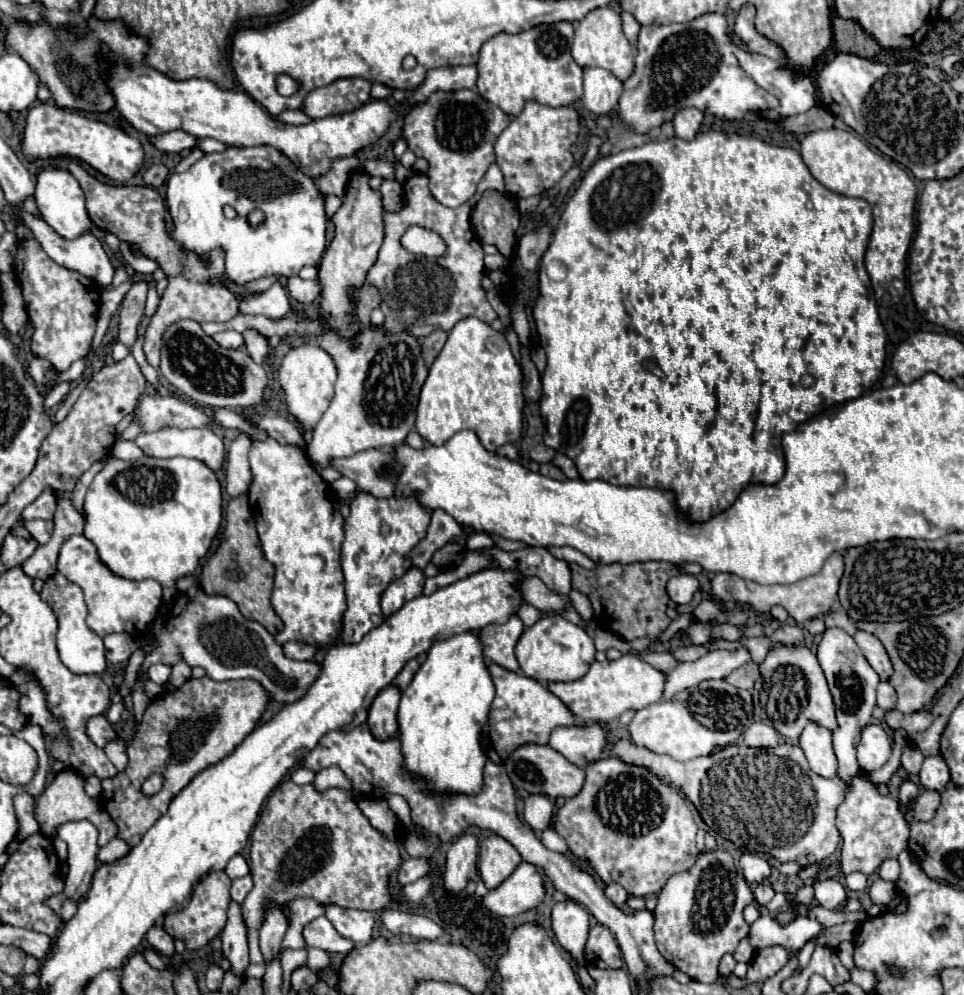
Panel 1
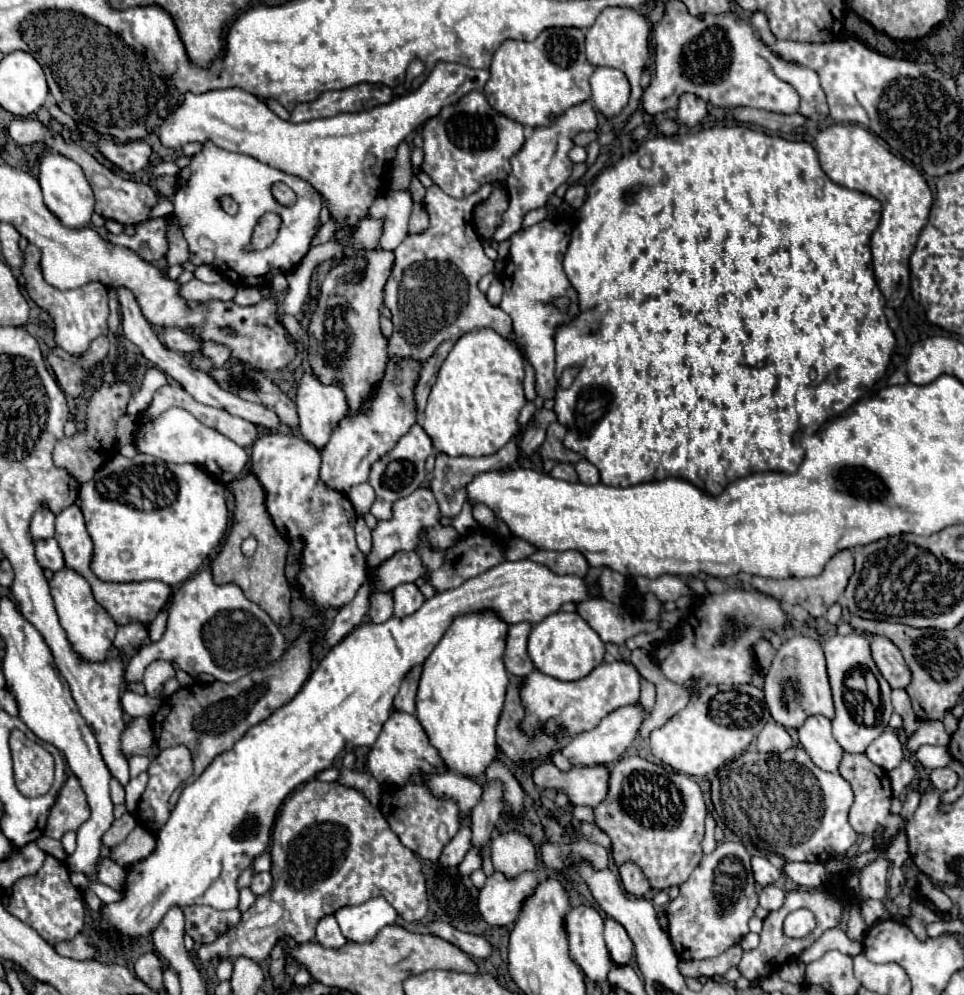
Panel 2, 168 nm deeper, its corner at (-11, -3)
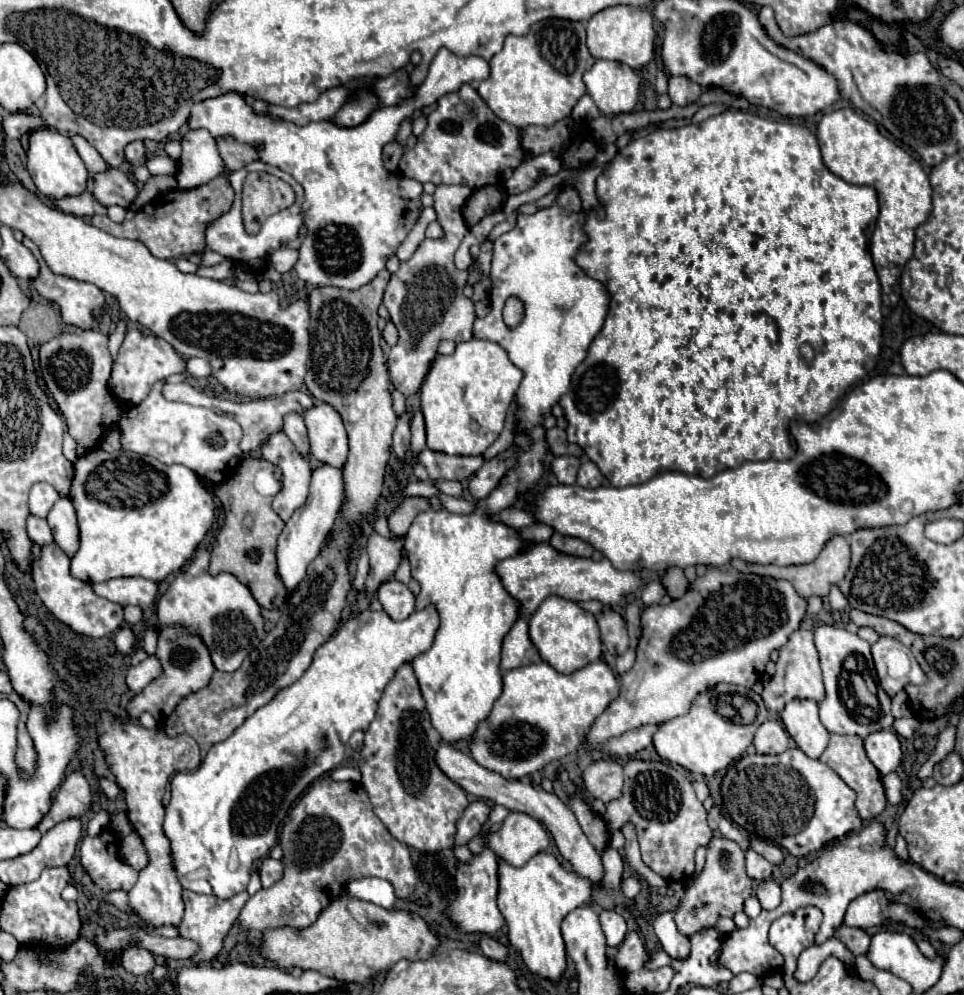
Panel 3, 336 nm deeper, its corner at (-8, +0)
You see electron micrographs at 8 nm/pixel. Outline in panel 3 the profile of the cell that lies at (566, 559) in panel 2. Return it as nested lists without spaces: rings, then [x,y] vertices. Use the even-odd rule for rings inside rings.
[[[555,532],[549,540],[549,544],[553,548],[557,548],[559,552],[565,554],[573,554],[573,556],[585,556],[589,558],[593,554],[593,546],[589,542],[583,542],[581,538],[571,538],[571,536],[563,536],[559,532]]]

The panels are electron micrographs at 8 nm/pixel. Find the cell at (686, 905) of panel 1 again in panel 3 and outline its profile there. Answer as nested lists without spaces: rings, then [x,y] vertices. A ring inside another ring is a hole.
[[[715,834],[707,844],[705,870],[693,880],[691,886],[687,886],[687,892],[675,910],[679,932],[691,936],[703,928],[713,926],[719,916],[733,918],[735,912],[743,910],[743,902],[751,896],[751,888],[751,878],[745,874],[745,852],[739,848],[737,842]]]

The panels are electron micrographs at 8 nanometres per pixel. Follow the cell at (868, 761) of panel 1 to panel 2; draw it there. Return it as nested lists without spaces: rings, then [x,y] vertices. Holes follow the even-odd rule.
[[[884,731],[880,737],[876,737],[868,749],[866,749],[866,757],[876,763],[878,767],[882,767],[886,773],[890,773],[892,769],[896,769],[900,765],[900,761],[904,759],[904,751],[902,751],[902,743],[898,739],[898,735],[894,731]]]

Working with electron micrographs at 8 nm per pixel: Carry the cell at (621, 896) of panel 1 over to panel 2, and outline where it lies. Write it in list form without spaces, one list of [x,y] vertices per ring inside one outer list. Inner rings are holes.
[[[626,863],[626,865],[620,867],[620,881],[622,881],[624,891],[634,895],[634,897],[644,897],[650,891],[650,885],[648,885],[646,877],[632,863]]]

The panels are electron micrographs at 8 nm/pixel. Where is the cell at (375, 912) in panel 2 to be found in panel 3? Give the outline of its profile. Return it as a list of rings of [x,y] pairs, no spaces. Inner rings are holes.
[[[361,878],[361,880],[351,880],[347,882],[347,892],[353,898],[377,904],[381,908],[393,908],[395,904],[395,890],[391,882],[383,878]]]

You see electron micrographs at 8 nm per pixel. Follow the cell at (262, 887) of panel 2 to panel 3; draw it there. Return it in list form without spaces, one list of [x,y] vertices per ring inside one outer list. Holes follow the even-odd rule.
[[[263,858],[263,864],[261,864],[261,882],[263,882],[263,888],[269,888],[273,886],[275,882],[279,882],[283,876],[283,862],[281,860],[275,860],[275,858]]]

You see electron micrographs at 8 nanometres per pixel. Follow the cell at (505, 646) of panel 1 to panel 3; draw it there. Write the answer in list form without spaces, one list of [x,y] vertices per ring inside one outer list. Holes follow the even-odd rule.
[[[519,618],[509,634],[503,638],[503,648],[501,648],[501,670],[513,670],[519,666],[527,666],[531,662],[541,662],[541,656],[537,648],[533,646],[529,632],[527,632],[527,620]]]

